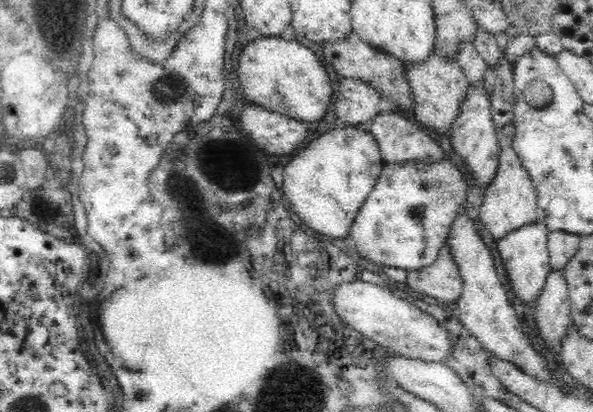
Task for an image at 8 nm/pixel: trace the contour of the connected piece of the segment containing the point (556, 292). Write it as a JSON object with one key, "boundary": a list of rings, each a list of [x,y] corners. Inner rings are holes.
{"boundary":[[[550,269],[545,287],[534,304],[539,333],[547,345],[558,346],[568,326],[573,324],[569,296],[563,270]]]}

